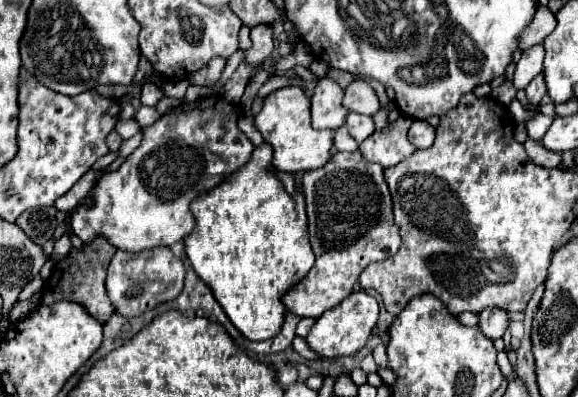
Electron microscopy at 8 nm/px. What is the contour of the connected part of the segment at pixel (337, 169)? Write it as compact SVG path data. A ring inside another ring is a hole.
M356 150L332 152L322 168L302 174L298 190L306 198L308 238L316 264L282 296L282 304L288 312L300 318L322 316L352 292L360 272L368 264L388 260L398 252L402 240L392 218L392 200L382 172L382 166L370 164Z

